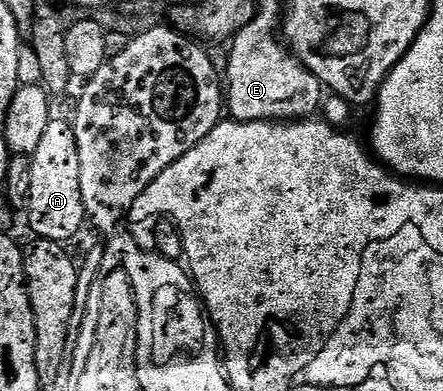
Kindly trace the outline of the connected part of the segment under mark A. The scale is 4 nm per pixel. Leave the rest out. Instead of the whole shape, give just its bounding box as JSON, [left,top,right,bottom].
[25,119,87,242]

